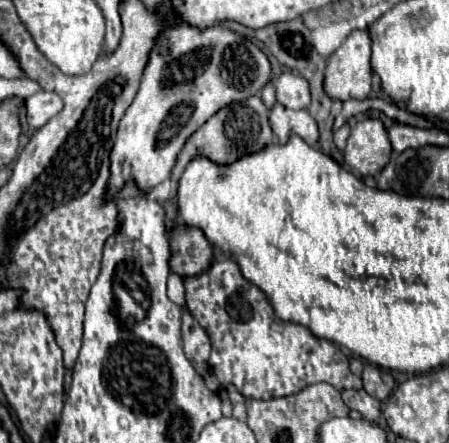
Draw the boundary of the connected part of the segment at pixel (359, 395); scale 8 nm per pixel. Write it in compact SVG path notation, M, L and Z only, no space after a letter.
M344 390L342 392L342 400L350 410L356 410L362 414L364 420L368 420L370 424L378 422L380 416L380 402L376 398L372 398L370 394L366 394L364 390Z

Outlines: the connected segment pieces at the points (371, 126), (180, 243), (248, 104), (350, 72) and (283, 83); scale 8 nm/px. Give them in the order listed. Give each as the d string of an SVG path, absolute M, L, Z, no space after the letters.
M366 118L352 128L344 162L360 176L376 176L388 164L390 152L392 148L382 120Z
M180 224L170 232L170 272L186 280L206 272L212 260L212 244L206 240L200 228Z
M248 98L246 102L236 102L232 106L226 106L222 108L220 112L216 112L206 124L202 124L186 142L186 146L182 148L180 156L178 156L178 162L172 170L172 194L176 194L176 188L178 188L178 180L186 168L186 164L196 158L196 156L204 156L208 160L212 160L214 164L232 164L236 162L240 156L244 154L254 154L254 152L260 152L262 148L266 148L268 144L274 142L274 134L270 130L270 124L268 124L268 110L266 106L262 104L260 98Z
M354 30L332 54L324 72L324 92L332 100L364 100L370 94L370 46L364 30Z
M284 72L274 80L274 88L276 88L276 102L286 108L300 110L310 106L310 88L302 76L294 72Z

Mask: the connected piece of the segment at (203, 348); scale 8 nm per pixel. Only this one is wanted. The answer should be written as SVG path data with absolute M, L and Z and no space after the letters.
M184 308L182 310L182 338L184 338L184 354L186 358L198 366L204 364L210 356L212 342L208 332L198 324L198 320Z

